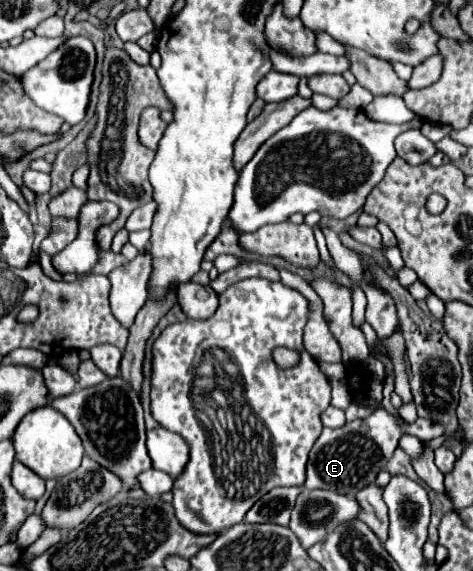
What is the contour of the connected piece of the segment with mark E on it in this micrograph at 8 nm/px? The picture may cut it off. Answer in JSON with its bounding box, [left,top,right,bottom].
[306,407,444,497]

